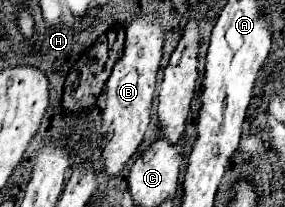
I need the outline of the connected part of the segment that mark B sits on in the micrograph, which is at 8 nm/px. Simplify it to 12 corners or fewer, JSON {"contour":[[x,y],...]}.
{"contour":[[159,16],[127,26],[107,80],[103,156],[115,176],[149,126]]}

